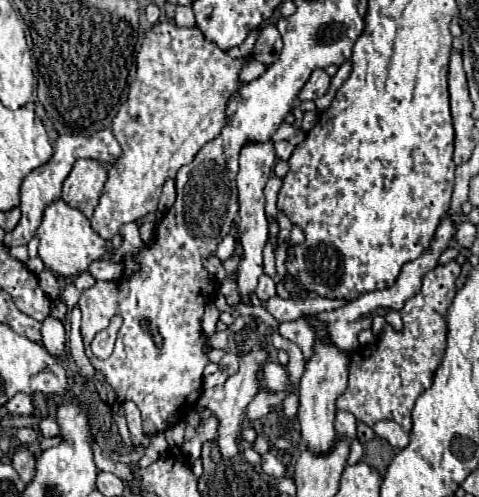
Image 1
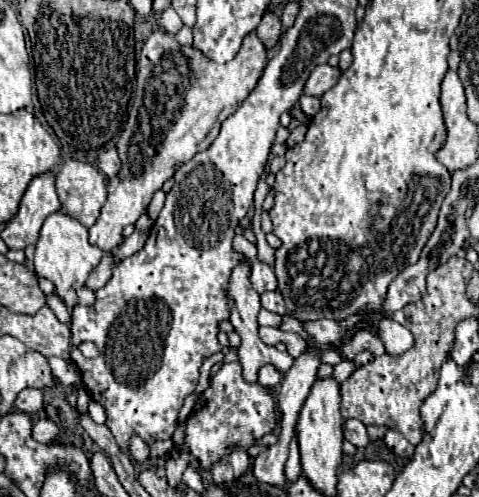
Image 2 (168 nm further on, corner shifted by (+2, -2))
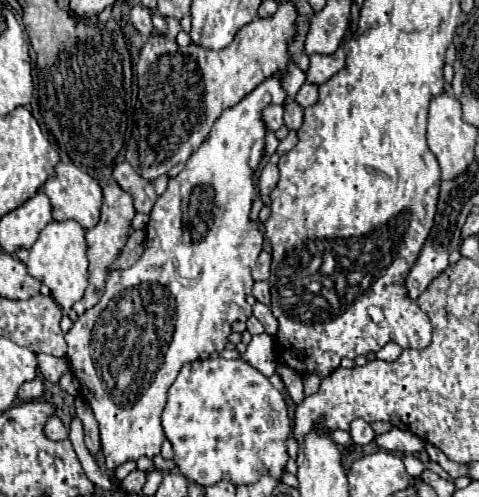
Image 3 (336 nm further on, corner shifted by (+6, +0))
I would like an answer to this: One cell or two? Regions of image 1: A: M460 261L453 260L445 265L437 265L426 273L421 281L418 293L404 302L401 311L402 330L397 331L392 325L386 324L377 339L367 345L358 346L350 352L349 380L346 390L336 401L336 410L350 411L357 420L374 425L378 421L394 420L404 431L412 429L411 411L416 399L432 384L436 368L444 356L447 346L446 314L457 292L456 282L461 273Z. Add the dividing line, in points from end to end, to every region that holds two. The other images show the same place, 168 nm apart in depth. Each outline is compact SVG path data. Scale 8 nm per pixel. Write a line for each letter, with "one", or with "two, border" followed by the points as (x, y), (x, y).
A: one

